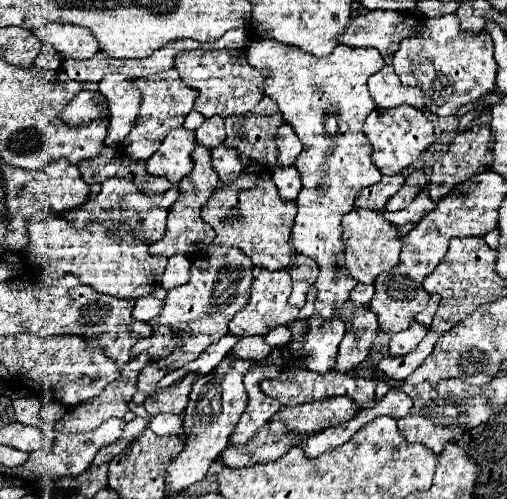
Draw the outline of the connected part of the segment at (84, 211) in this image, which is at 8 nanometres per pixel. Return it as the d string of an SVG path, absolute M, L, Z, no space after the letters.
M107 179L101 185L99 195L95 195L91 201L87 201L85 205L81 205L77 209L63 213L63 217L73 221L73 225L83 225L87 221L107 221L107 225L111 225L111 229L113 229L113 223L117 229L119 221L127 221L131 225L131 229L135 229L137 237L143 237L143 241L153 243L155 239L163 237L165 217L167 217L169 207L175 203L177 195L179 195L177 187L171 187L169 191L165 191L161 195L145 195L145 193L139 193L135 189L135 185L127 179Z

